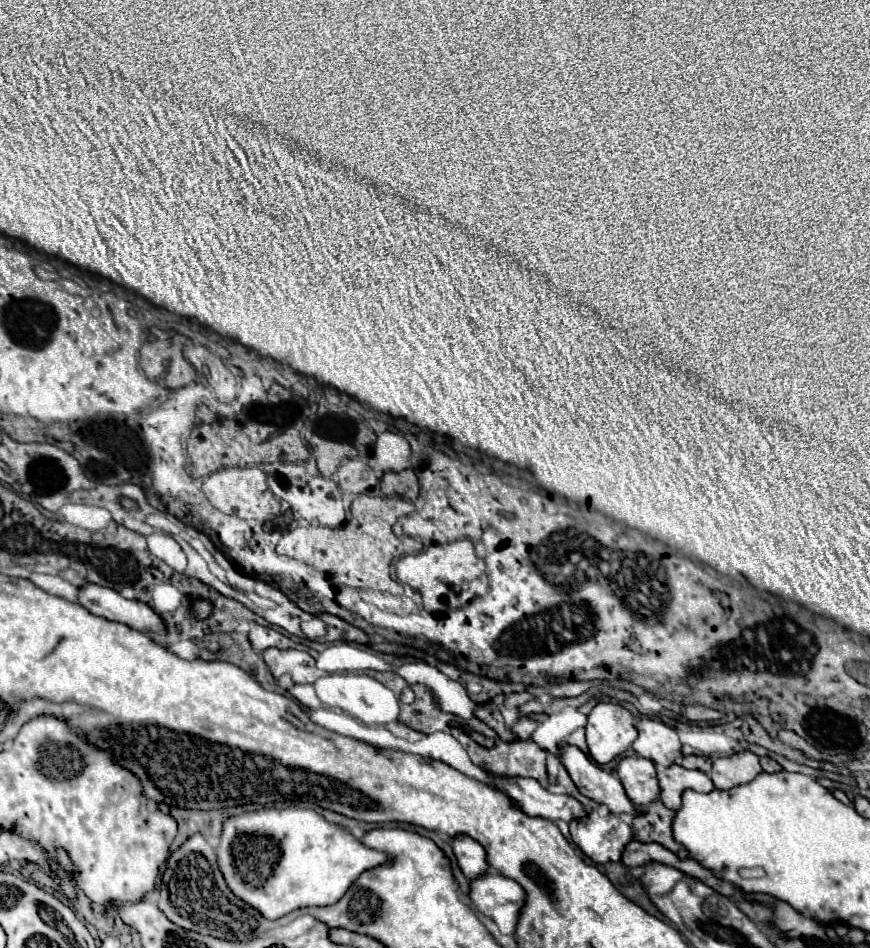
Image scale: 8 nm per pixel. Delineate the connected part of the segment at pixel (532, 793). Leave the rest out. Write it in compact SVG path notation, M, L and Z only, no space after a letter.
M494 776L494 780L528 816L572 822L588 814L574 796L552 794L532 778L496 778Z

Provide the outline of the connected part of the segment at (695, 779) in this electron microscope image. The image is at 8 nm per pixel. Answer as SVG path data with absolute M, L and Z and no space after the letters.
M668 766L658 770L660 780L660 800L670 810L680 810L682 806L682 794L684 790L696 790L696 792L712 792L712 780L708 774L700 770L686 770L682 766Z

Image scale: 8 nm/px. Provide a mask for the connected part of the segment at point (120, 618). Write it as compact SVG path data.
M86 584L84 588L80 588L78 602L92 614L126 624L132 630L146 634L164 634L164 620L146 602L128 600L116 590L98 584Z

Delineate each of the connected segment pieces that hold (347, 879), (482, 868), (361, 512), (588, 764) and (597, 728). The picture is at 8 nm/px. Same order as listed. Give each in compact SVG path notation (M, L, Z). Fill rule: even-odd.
M264 808L228 818L216 856L228 888L268 920L282 918L296 908L338 902L360 872L380 866L388 858L304 808ZM248 836L268 838L268 842L248 844Z
M456 834L454 838L450 838L450 846L466 878L478 878L480 874L484 874L490 868L486 864L486 852L476 840L464 834Z
M366 494L356 496L350 506L350 520L338 528L324 526L298 526L282 534L276 552L300 560L318 572L330 576L338 586L370 588L384 592L400 592L400 584L392 578L392 562L414 546L410 540L400 540L392 534L392 524L414 510L410 500L402 498L370 498Z
M574 746L562 748L560 754L562 764L584 796L592 798L598 804L606 804L612 814L640 814L640 808L624 794L624 786L616 778L616 774L602 770L602 766L594 764L582 750Z
M602 702L598 704L590 714L588 714L588 726L586 726L586 742L590 756L598 764L610 764L616 756L624 754L626 750L632 748L632 742L636 740L636 718L620 704L610 704Z

